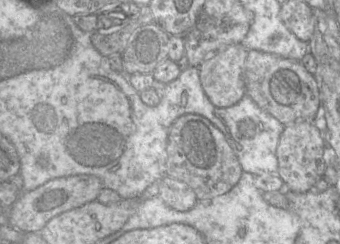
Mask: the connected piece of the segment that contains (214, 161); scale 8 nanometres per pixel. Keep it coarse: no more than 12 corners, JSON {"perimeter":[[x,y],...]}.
{"perimeter":[[185,114],[171,125],[166,176],[198,200],[243,170],[224,134]]}

